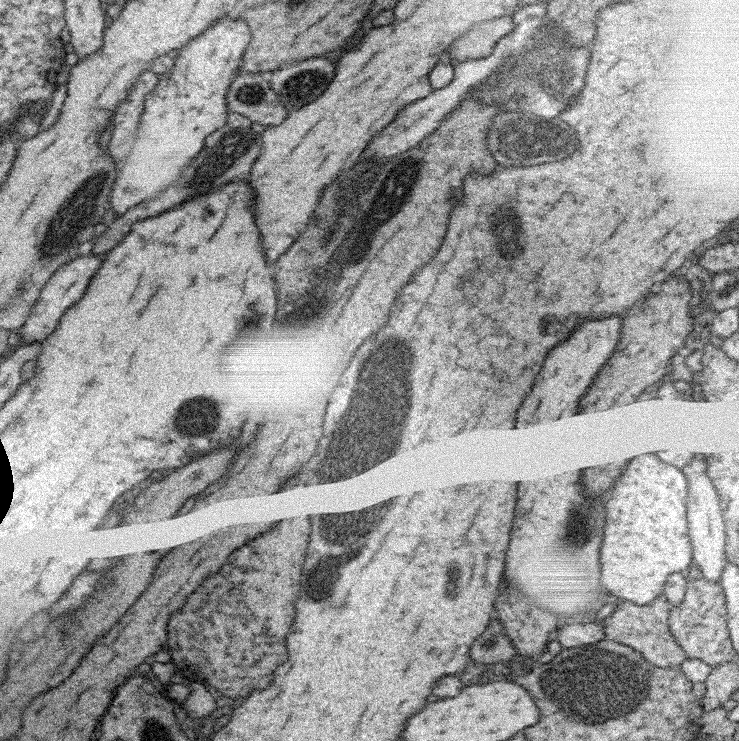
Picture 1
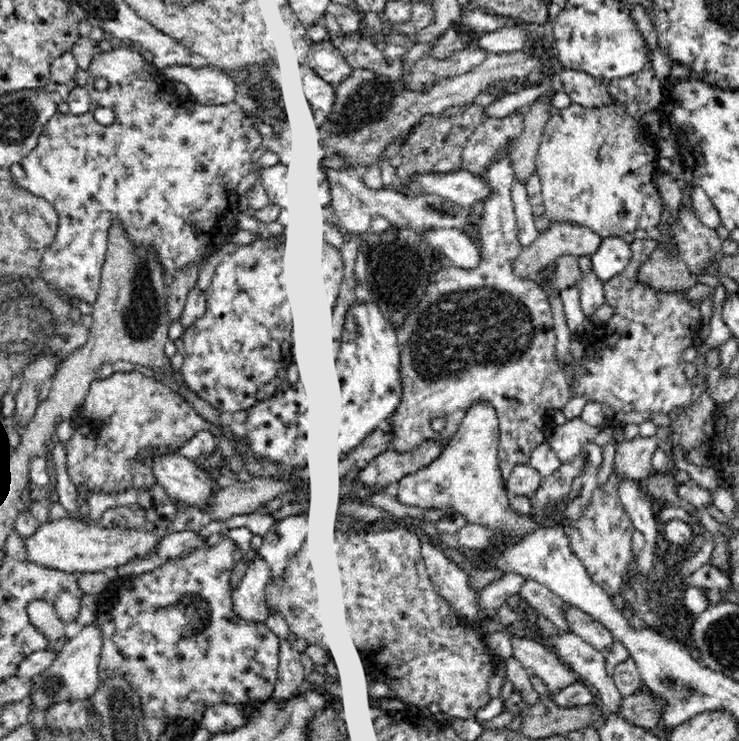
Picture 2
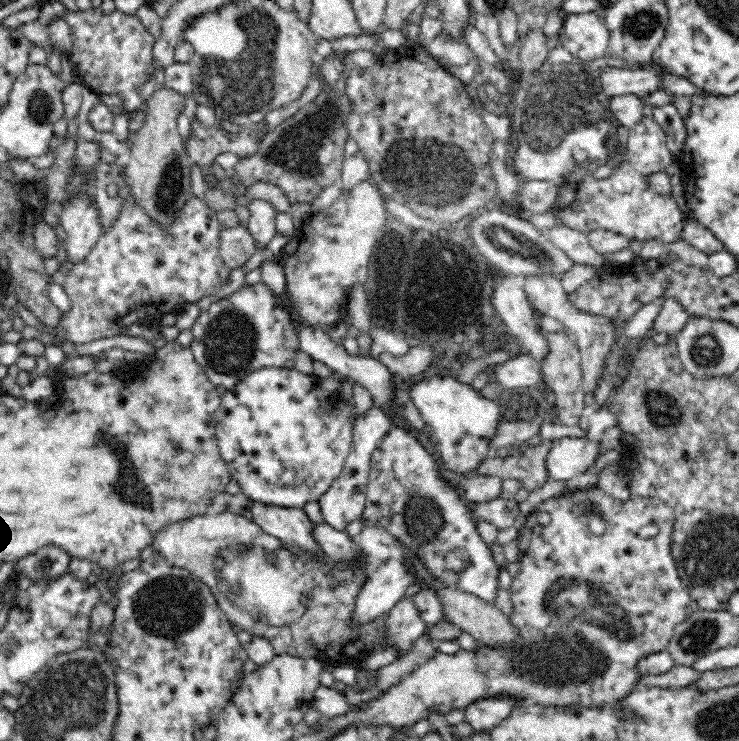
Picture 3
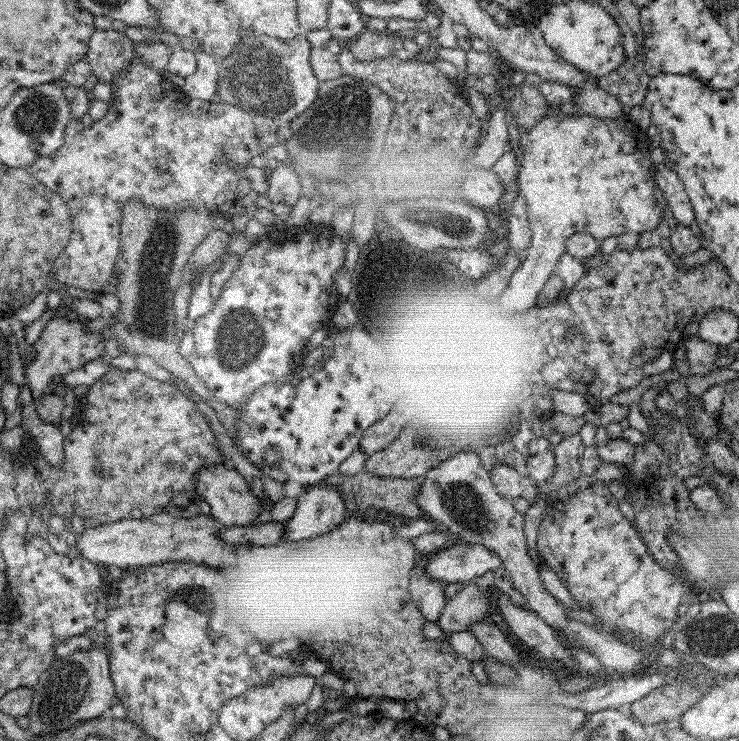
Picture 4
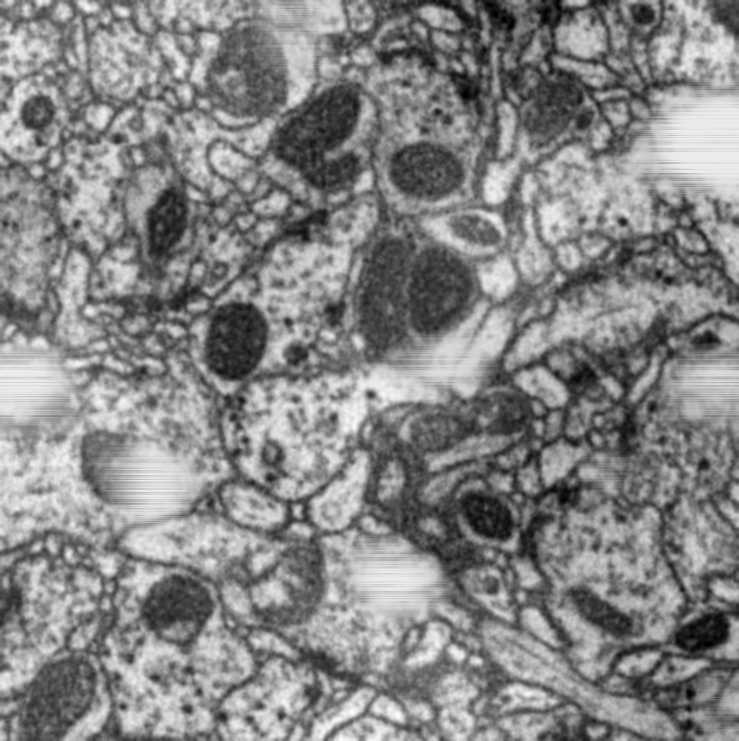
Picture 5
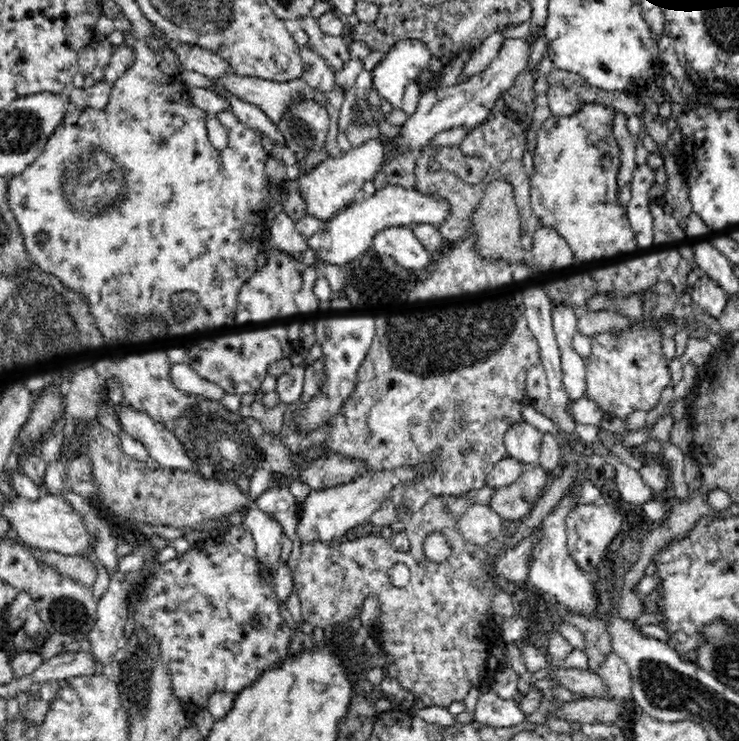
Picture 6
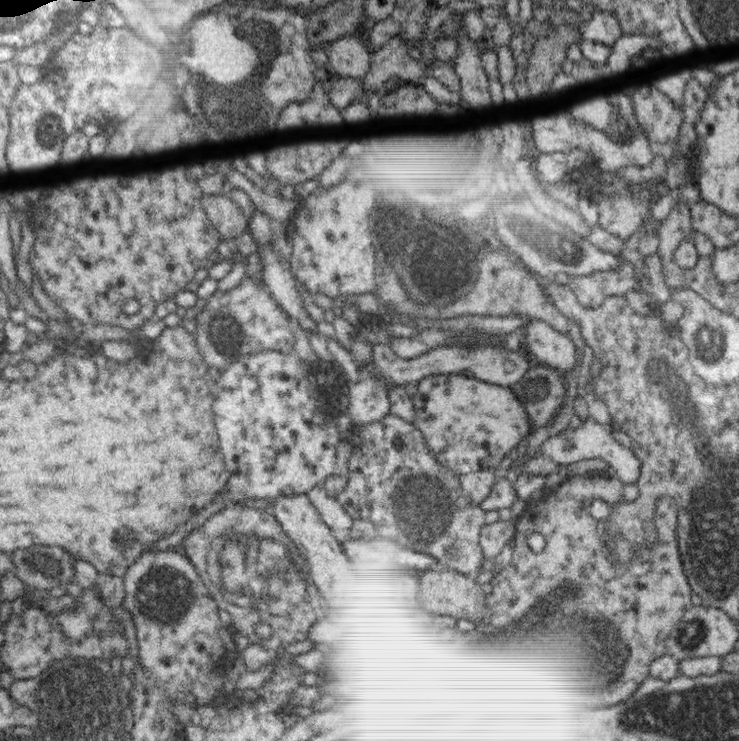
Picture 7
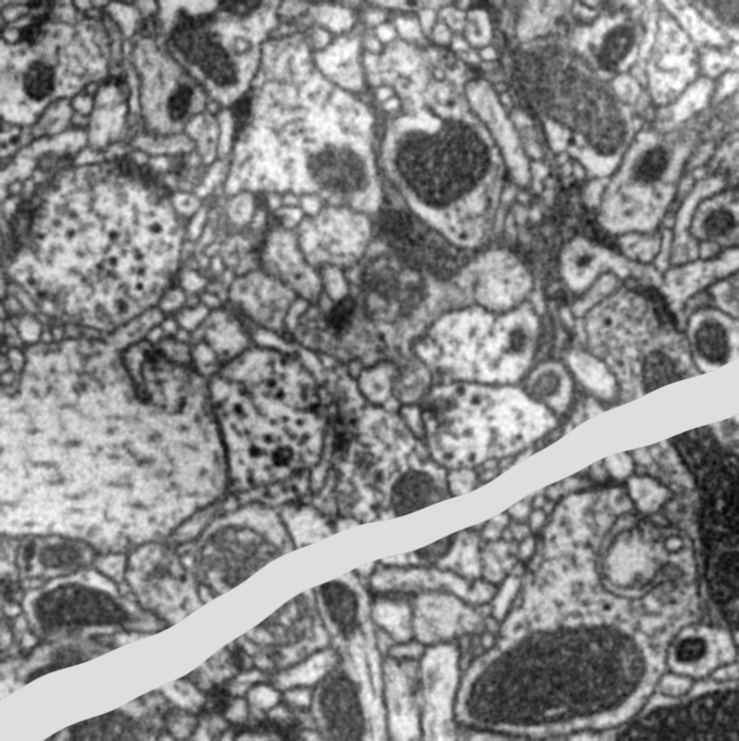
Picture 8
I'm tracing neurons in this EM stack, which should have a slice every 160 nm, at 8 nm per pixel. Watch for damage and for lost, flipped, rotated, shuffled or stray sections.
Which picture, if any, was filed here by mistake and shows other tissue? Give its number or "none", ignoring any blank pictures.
1

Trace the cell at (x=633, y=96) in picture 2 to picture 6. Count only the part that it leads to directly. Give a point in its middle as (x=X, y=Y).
(x=626, y=143)

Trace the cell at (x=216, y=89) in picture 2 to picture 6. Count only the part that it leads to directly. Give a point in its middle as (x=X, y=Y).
(x=274, y=99)

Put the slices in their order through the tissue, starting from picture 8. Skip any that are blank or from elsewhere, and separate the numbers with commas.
8, 7, 3, 5, 4, 2, 6

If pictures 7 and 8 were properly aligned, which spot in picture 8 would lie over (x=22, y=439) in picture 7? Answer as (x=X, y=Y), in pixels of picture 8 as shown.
(x=18, y=438)

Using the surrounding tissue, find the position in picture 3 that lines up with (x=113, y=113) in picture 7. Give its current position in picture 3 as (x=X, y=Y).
(x=107, y=84)

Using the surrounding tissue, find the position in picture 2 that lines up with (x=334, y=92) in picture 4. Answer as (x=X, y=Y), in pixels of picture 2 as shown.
(x=347, y=91)

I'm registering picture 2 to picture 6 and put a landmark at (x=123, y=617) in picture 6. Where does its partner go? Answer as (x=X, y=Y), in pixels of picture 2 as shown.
(x=109, y=627)

